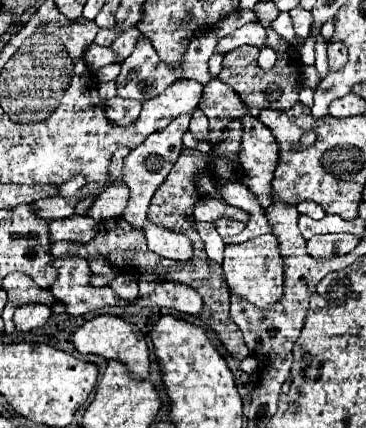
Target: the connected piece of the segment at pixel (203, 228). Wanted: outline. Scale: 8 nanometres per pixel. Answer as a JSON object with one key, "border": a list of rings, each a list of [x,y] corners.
{"border":[[[195,222],[197,232],[205,244],[205,252],[209,254],[209,260],[213,262],[221,262],[223,260],[223,250],[225,250],[225,242],[219,236],[215,224],[211,222]]]}

